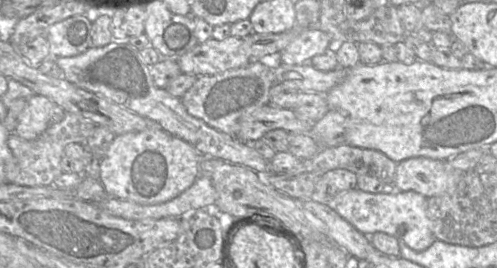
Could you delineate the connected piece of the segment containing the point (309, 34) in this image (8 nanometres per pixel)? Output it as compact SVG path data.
M318 26L305 28L280 52L281 63L309 63L312 57L324 52L331 44L330 36Z

